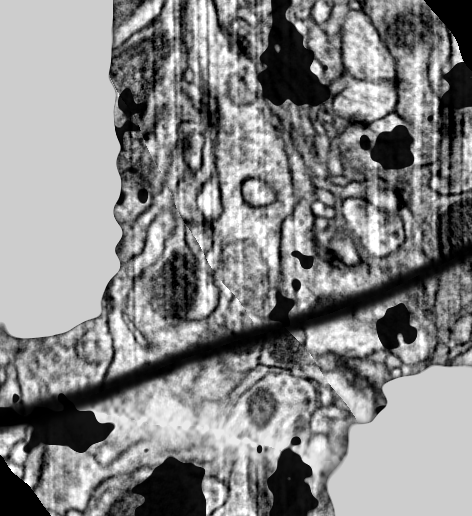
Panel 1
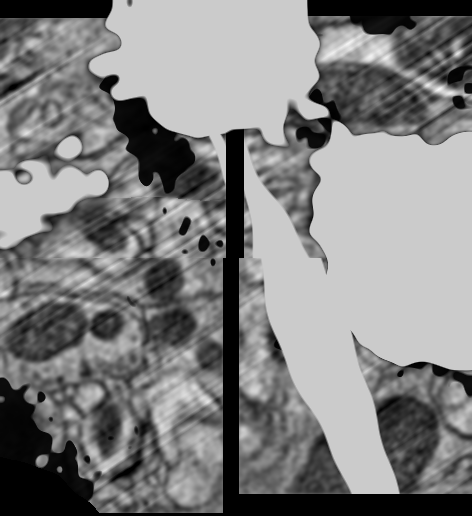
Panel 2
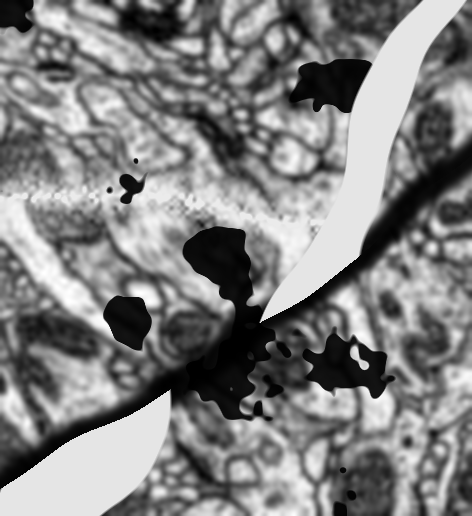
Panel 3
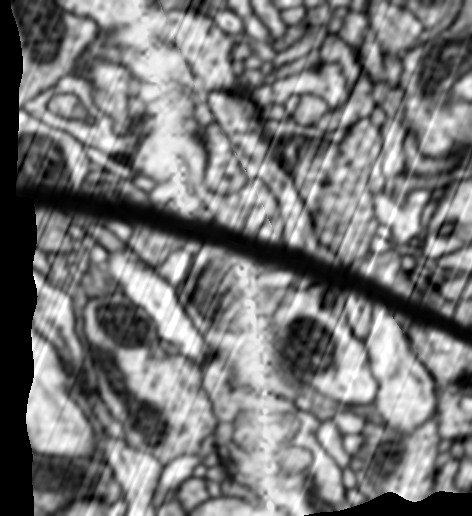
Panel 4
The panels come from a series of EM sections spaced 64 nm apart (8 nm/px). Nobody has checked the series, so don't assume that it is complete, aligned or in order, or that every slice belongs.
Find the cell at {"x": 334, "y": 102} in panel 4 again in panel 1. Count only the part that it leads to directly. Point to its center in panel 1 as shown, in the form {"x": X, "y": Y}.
{"x": 379, "y": 233}

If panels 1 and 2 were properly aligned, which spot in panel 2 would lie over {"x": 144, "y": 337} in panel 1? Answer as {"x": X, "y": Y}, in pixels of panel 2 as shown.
{"x": 123, "y": 175}

